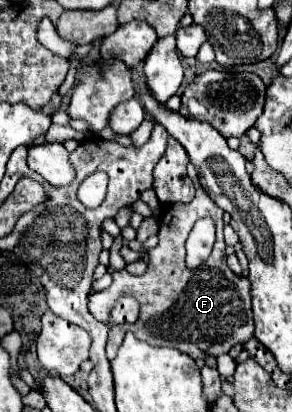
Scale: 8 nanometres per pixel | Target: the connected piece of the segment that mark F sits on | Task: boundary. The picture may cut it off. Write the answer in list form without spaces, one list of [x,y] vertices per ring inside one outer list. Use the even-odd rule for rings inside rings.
[[[187,166],[187,174],[195,184],[195,198],[187,204],[171,204],[159,218],[159,244],[149,250],[149,268],[143,276],[131,276],[127,270],[113,272],[113,284],[97,294],[89,296],[89,312],[107,322],[111,306],[119,294],[131,294],[141,302],[141,316],[135,324],[113,326],[107,342],[107,358],[113,360],[123,342],[123,334],[131,330],[139,340],[151,346],[169,346],[195,358],[207,354],[227,354],[235,344],[245,344],[253,336],[253,312],[251,312],[251,282],[245,276],[237,276],[227,266],[225,242],[223,242],[223,210],[217,208],[205,190],[197,182],[197,170]],[[199,218],[213,218],[217,228],[217,244],[213,254],[199,268],[189,270],[185,264],[185,240]]]

